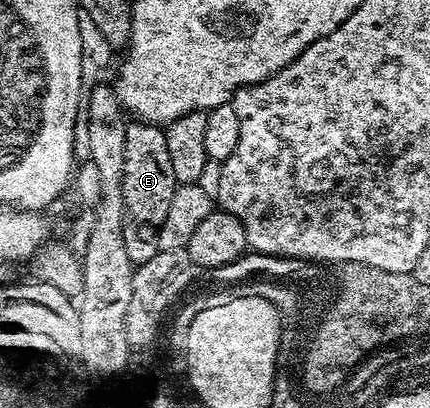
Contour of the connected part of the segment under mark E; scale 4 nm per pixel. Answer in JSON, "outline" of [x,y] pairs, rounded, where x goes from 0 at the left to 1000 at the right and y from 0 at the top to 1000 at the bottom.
{"outline":[[[330,294],[307,297],[295,311],[291,397],[286,495],[295,502],[300,547],[295,605],[305,610],[307,642],[321,647],[356,637],[356,627],[370,620],[370,569],[384,549],[384,529],[393,529],[412,463],[386,316],[377,306]]]}

